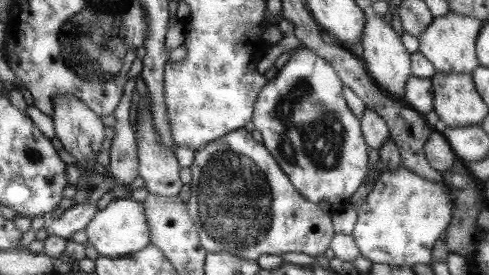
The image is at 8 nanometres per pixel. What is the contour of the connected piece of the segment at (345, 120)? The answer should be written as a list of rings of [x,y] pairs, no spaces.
[[[277,25],[269,26],[261,37],[270,47],[278,45],[291,47],[292,53],[286,63],[277,70],[275,76],[269,79],[268,84],[257,93],[252,110],[254,130],[259,132],[269,154],[276,159],[281,170],[288,175],[289,182],[292,182],[302,196],[309,202],[316,203],[321,210],[342,213],[348,208],[347,204],[350,204],[349,196],[363,182],[367,174],[367,152],[363,144],[363,132],[360,131],[360,120],[357,120],[351,109],[347,107],[342,92],[342,82],[337,78],[329,62],[307,48],[291,42],[285,43],[286,37]]]

